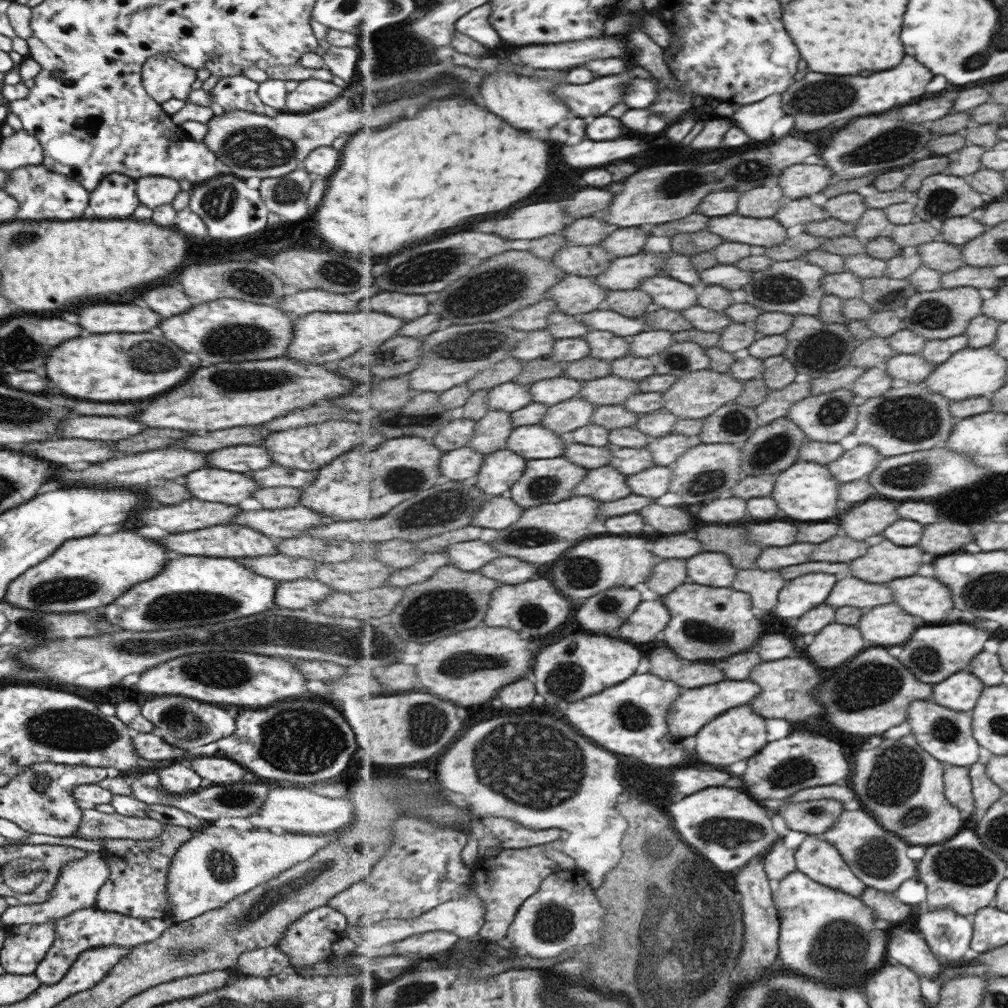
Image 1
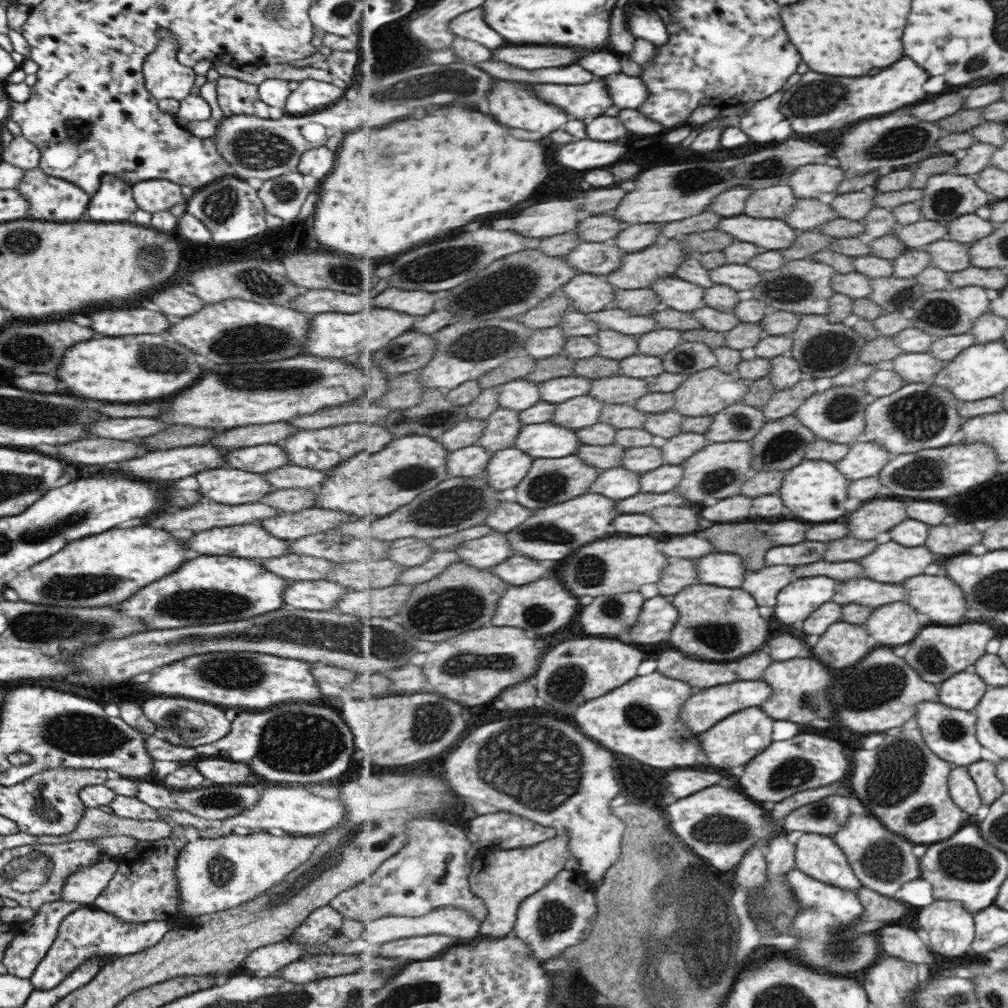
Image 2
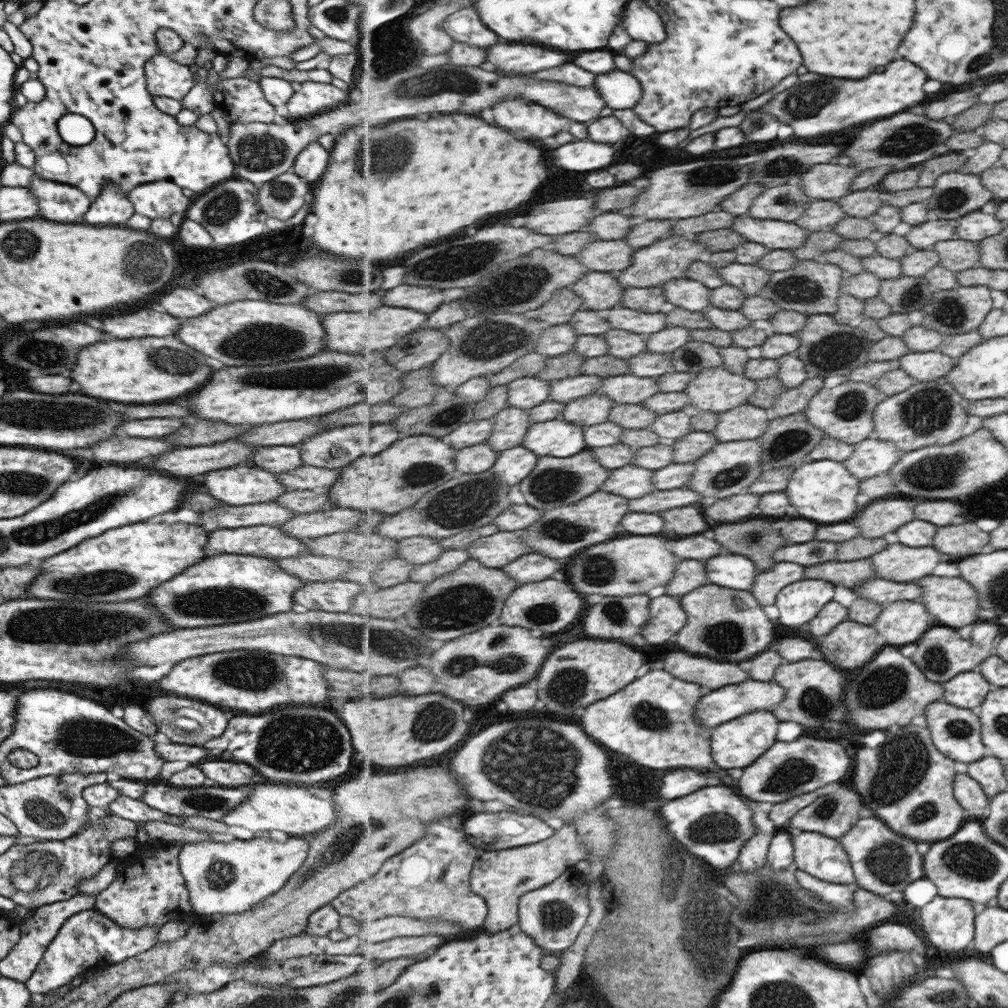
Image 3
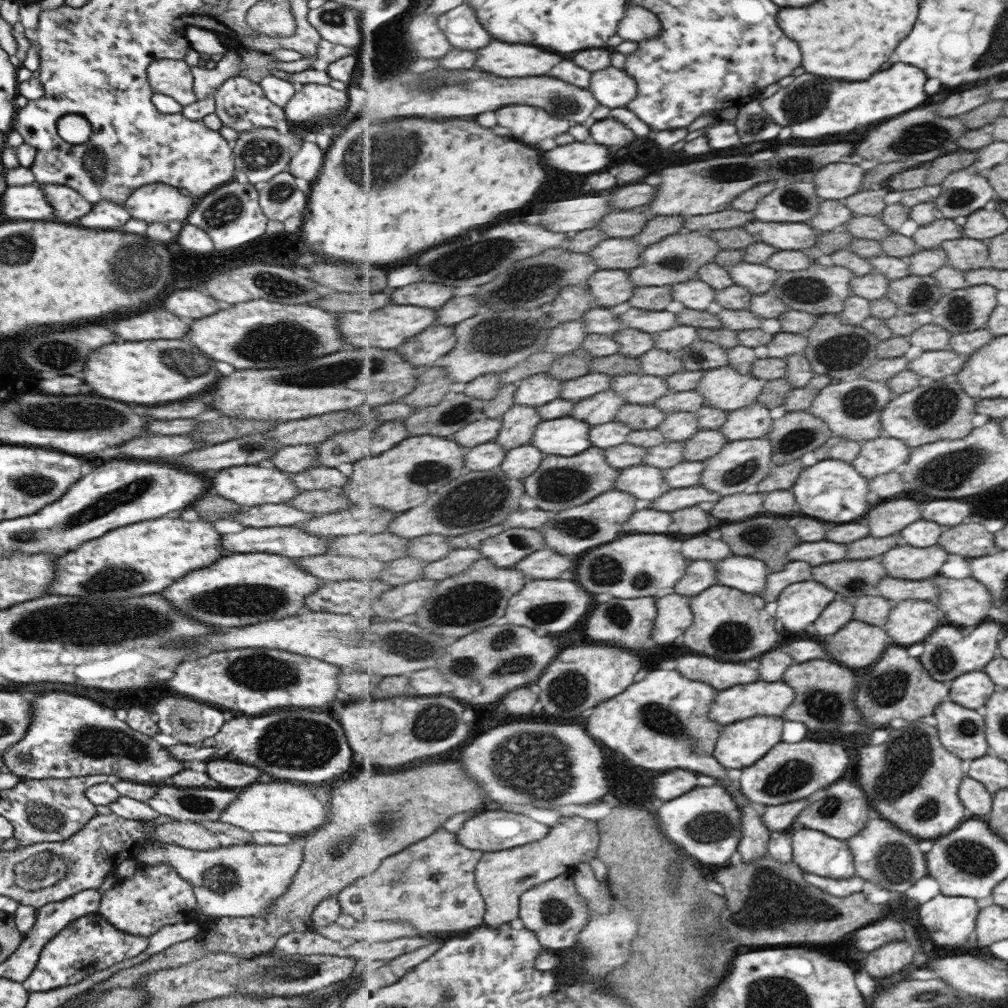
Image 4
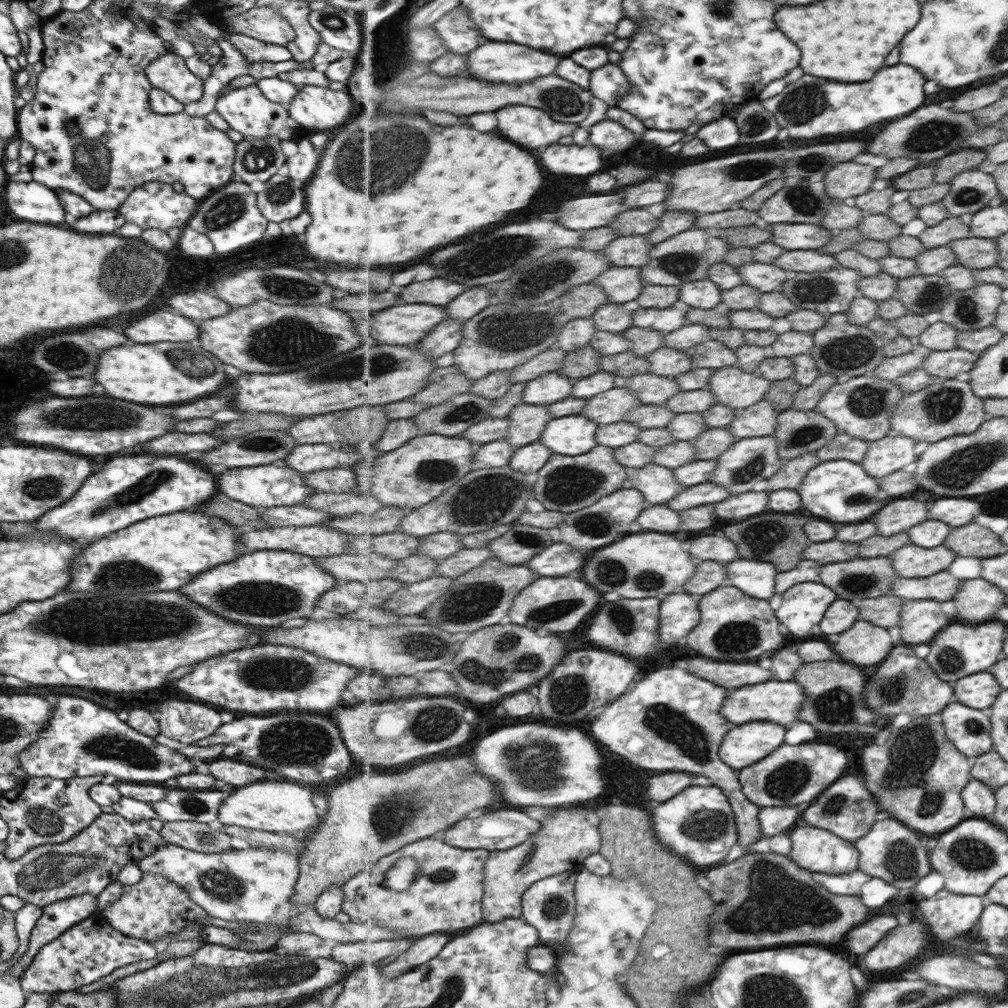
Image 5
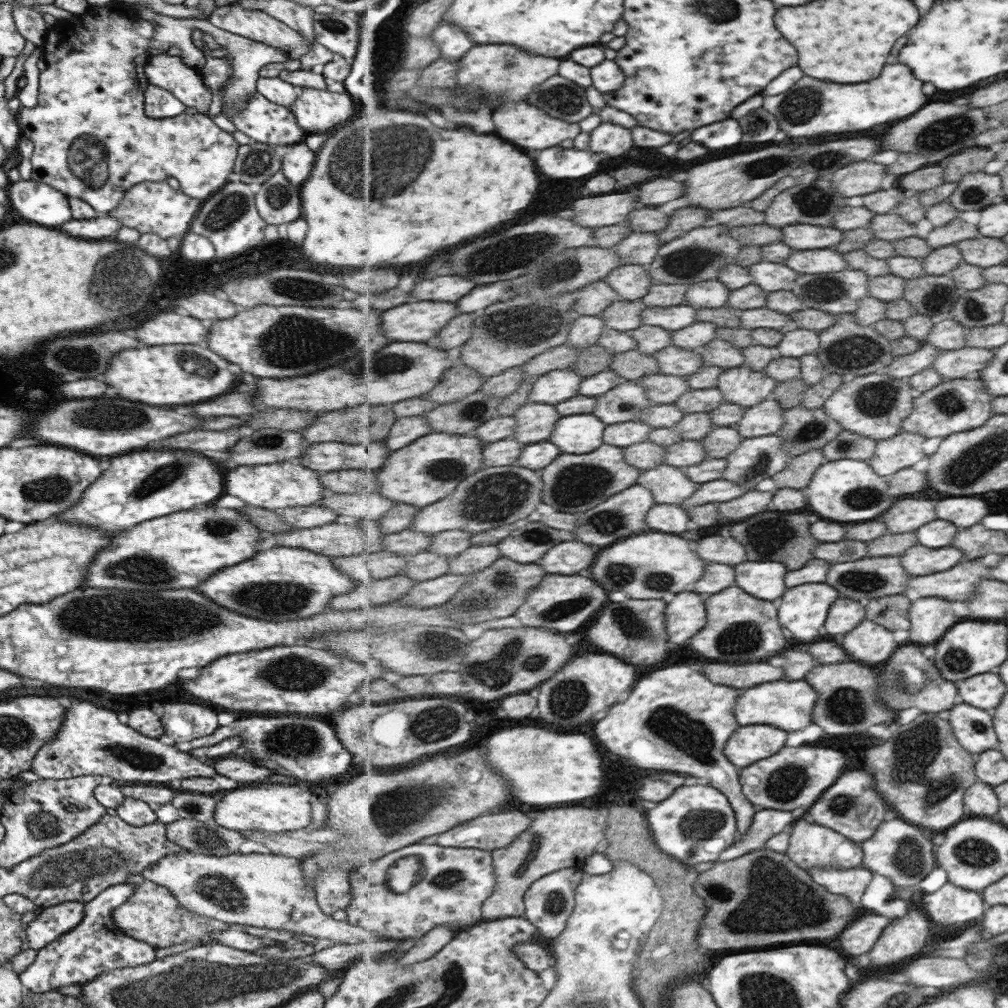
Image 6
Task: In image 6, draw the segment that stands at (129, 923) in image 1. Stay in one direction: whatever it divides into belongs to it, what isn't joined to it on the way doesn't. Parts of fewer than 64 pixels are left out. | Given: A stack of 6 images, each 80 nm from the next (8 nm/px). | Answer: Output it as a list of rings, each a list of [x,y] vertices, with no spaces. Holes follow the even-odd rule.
[[[127,883],[111,885],[83,904],[83,916],[79,924],[37,950],[33,962],[18,974],[23,989],[47,992],[59,986],[85,984],[113,968],[139,966],[155,960],[155,948],[124,935],[111,918],[112,910],[124,904],[133,890],[135,885]]]

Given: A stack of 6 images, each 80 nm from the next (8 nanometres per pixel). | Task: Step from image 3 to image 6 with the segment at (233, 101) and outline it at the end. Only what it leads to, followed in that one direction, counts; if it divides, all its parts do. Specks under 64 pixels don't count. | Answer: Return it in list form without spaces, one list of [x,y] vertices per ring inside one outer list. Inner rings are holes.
[[[257,91],[248,96],[240,109],[224,109],[221,113],[239,130],[254,140],[269,147],[294,145],[307,134],[296,123],[291,111],[284,106],[269,102]]]

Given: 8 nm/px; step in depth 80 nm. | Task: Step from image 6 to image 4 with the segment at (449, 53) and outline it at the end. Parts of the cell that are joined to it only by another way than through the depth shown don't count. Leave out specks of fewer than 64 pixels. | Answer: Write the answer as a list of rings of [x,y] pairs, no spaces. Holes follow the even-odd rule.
[[[467,2],[443,13],[438,25],[451,41],[453,48],[479,51],[495,39],[479,22],[478,13]]]

